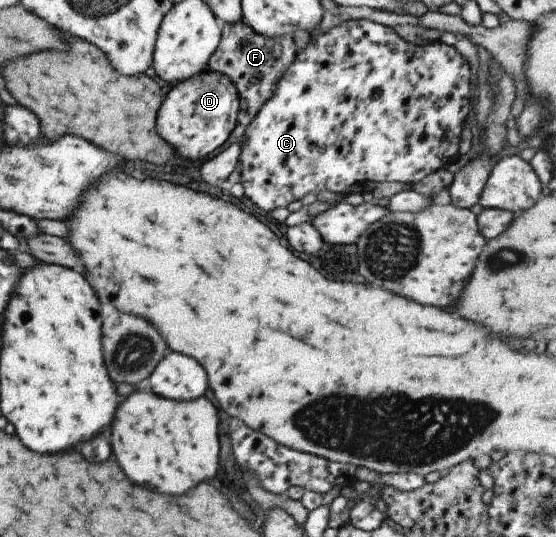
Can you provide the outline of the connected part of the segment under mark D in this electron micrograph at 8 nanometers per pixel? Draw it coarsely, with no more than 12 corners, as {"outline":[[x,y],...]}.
{"outline":[[207,69],[175,83],[155,130],[203,160],[236,125],[238,92]]}

